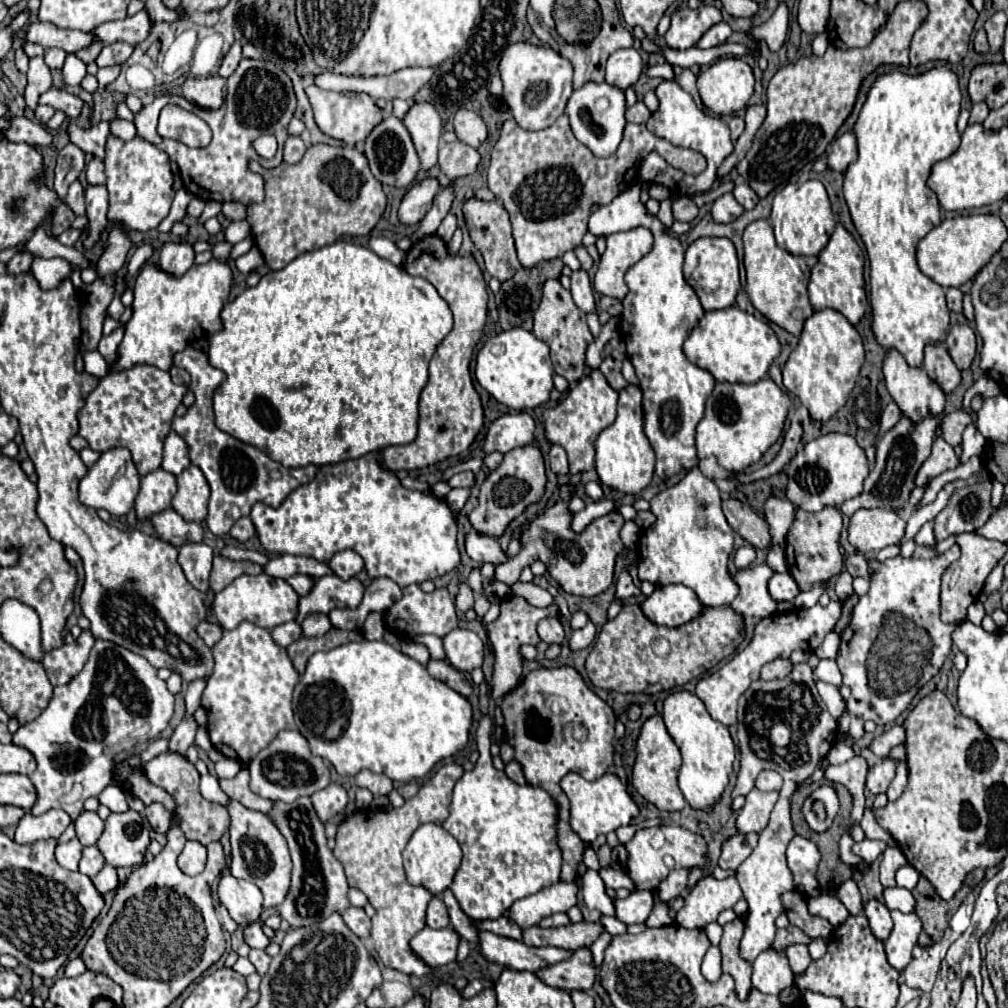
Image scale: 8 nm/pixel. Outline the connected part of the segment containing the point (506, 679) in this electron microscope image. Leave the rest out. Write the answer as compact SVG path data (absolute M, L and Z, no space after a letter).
M509 594L501 600L501 614L495 622L487 624L487 634L489 634L489 642L493 646L495 652L495 670L492 675L492 697L494 699L505 696L507 692L511 692L519 680L521 680L521 664L523 664L523 656L519 654L519 646L523 644L539 644L539 636L537 636L537 622L543 618L551 618L551 616L559 616L559 608L557 606L549 606L549 608L535 608L531 606L525 598Z

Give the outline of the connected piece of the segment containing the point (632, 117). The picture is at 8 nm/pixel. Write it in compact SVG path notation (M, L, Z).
M641 100L635 106L627 108L627 112L625 112L627 122L635 122L635 124L645 124L649 120L649 116L651 116L651 112L647 110L647 106Z

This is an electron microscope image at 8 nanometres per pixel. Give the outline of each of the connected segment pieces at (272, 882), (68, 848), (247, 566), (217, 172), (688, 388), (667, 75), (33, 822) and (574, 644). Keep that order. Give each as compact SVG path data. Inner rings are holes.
M237 800L227 802L227 812L231 816L231 874L235 878L243 878L253 882L261 894L263 894L263 908L275 908L283 902L287 890L289 890L289 878L291 878L291 856L287 848L287 840L283 840L283 834L271 818L267 818L261 812L243 808Z
M73 838L73 840L57 846L55 858L57 858L57 862L59 862L63 868L67 868L67 870L77 870L77 864L79 864L79 860L81 860L81 850L83 850L83 846L79 844L77 838Z
M215 556L211 580L209 580L211 592L215 592L215 594L221 592L227 584L231 584L237 576L243 576L243 574L263 574L263 566L247 562L247 560L235 562L235 560L229 560L225 556Z
M243 58L239 62L237 70L227 78L227 98L225 98L227 112L225 112L223 126L219 126L221 134L217 134L217 138L213 138L211 144L205 148L189 148L181 142L167 140L157 134L157 118L159 118L159 112L167 104L193 106L183 96L169 96L169 94L157 96L151 104L145 104L141 108L141 112L137 112L135 126L137 126L137 134L141 138L145 138L147 142L153 142L163 152L167 152L173 162L177 162L185 190L201 200L217 200L217 202L235 200L245 206L253 204L253 202L261 202L265 198L263 176L257 172L251 172L249 162L257 160L263 168L275 168L281 164L283 142L289 136L287 124L293 118L293 112L297 106L291 78L273 62ZM267 132L273 134L279 142L279 150L271 160L263 160L263 158L255 156L255 150L249 146L257 136L267 134Z
M633 184L627 192L615 196L611 204L601 206L589 218L589 232L595 236L597 232L621 232L621 228L637 226L651 230L655 242L651 252L647 252L647 256L633 264L625 274L629 294L623 300L619 334L643 390L645 434L657 456L655 474L661 480L667 480L681 470L695 468L699 462L695 450L695 428L703 418L705 400L713 392L715 378L707 370L691 364L683 354L681 346L705 310L695 290L683 278L685 250L679 238L667 234L663 222L647 212L645 204L639 200L639 184Z
M657 64L657 66L649 66L647 68L647 76L651 78L663 78L663 80L675 80L675 72L671 64Z
M49 810L41 816L25 814L17 824L15 842L29 846L37 840L59 838L69 824L71 824L71 816L67 816L67 812L63 810Z
M587 622L581 630L575 630L575 632L571 634L571 638L569 638L569 648L571 648L571 650L581 650L581 648L591 646L591 642L595 640L595 634L597 634L597 630L595 630L593 622Z

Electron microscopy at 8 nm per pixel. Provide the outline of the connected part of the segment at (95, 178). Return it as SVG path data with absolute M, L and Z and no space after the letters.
M93 158L85 168L85 176L87 176L87 184L105 184L103 162L99 158Z

